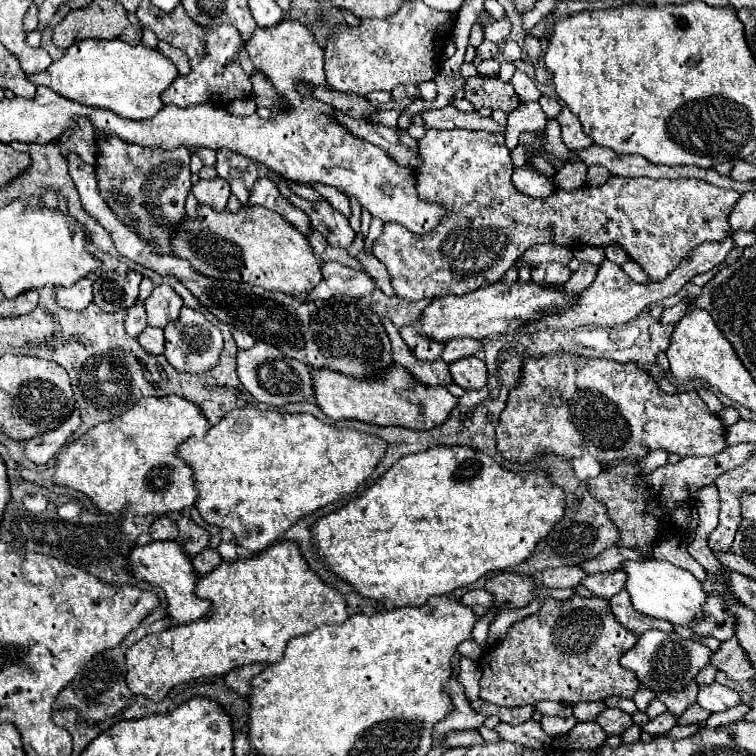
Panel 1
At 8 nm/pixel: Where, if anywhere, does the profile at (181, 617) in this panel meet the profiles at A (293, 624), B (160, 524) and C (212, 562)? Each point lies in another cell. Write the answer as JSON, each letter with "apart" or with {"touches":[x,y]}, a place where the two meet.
{"A":{"touches":[199,598]},"B":{"touches":[164,540]},"C":{"touches":[193,569]}}

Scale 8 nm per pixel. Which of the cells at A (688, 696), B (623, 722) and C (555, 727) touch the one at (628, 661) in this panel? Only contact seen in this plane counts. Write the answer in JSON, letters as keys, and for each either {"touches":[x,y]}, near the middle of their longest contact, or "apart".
{"A":{"touches":[675,691]},"B":"apart","C":"apart"}

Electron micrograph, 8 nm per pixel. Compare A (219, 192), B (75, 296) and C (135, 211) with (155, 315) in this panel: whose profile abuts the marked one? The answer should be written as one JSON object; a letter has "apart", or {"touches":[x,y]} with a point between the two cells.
{"A":"apart","B":"apart","C":"apart"}

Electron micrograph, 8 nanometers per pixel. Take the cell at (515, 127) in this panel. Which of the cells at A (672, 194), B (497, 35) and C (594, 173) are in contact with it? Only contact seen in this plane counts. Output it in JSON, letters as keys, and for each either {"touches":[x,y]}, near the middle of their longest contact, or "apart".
{"A":{"touches":[504,143]},"B":"apart","C":"apart"}

